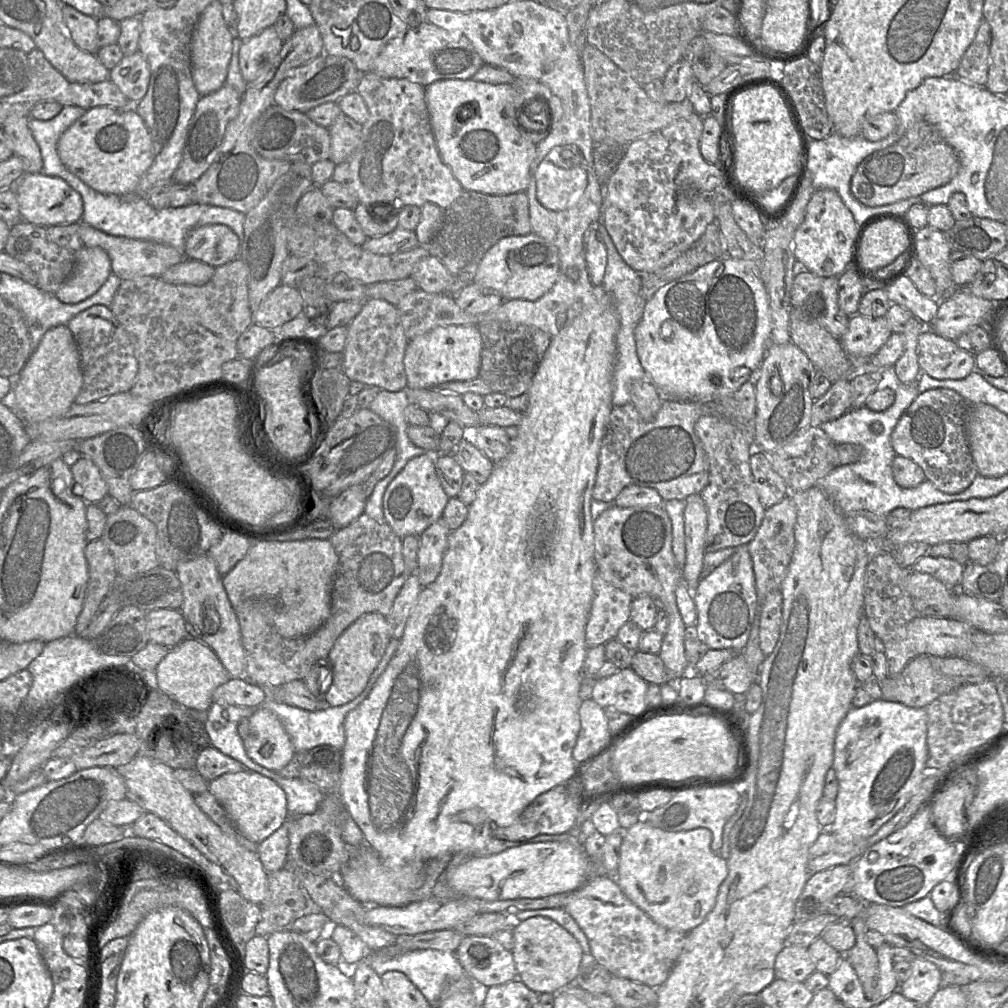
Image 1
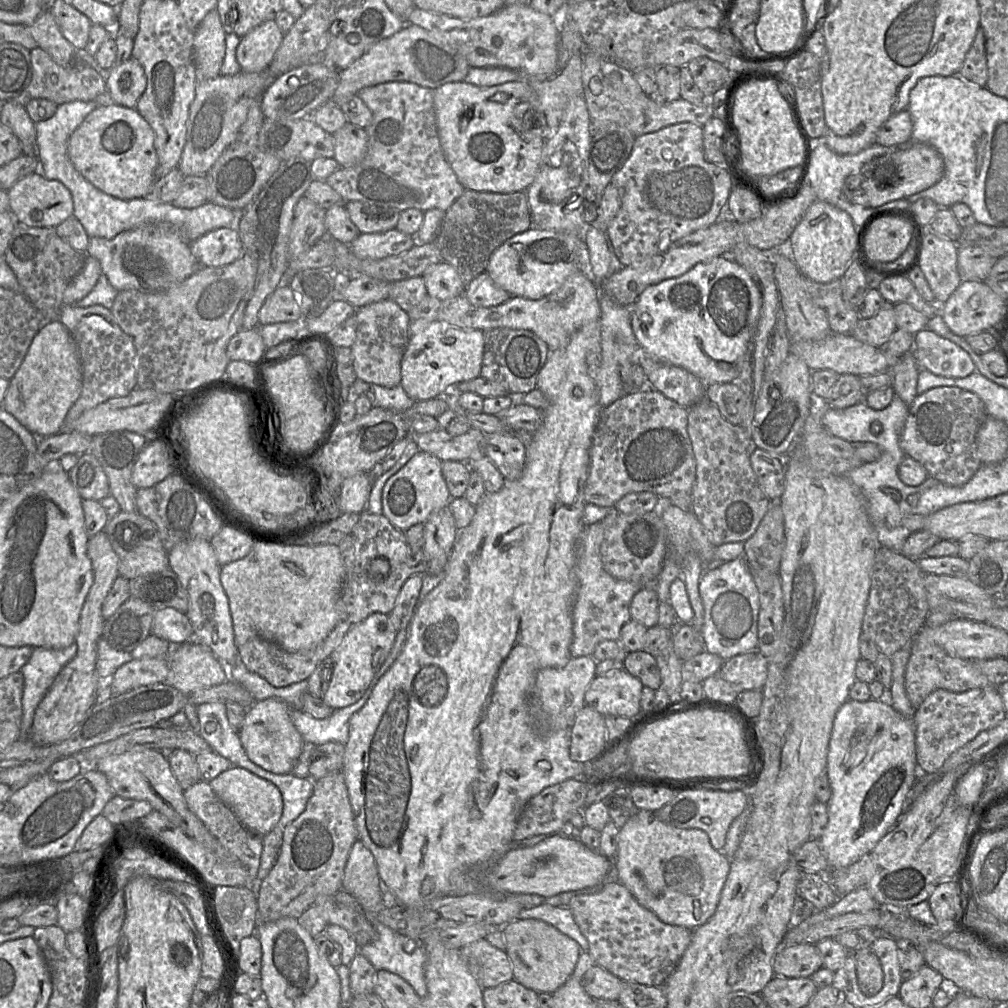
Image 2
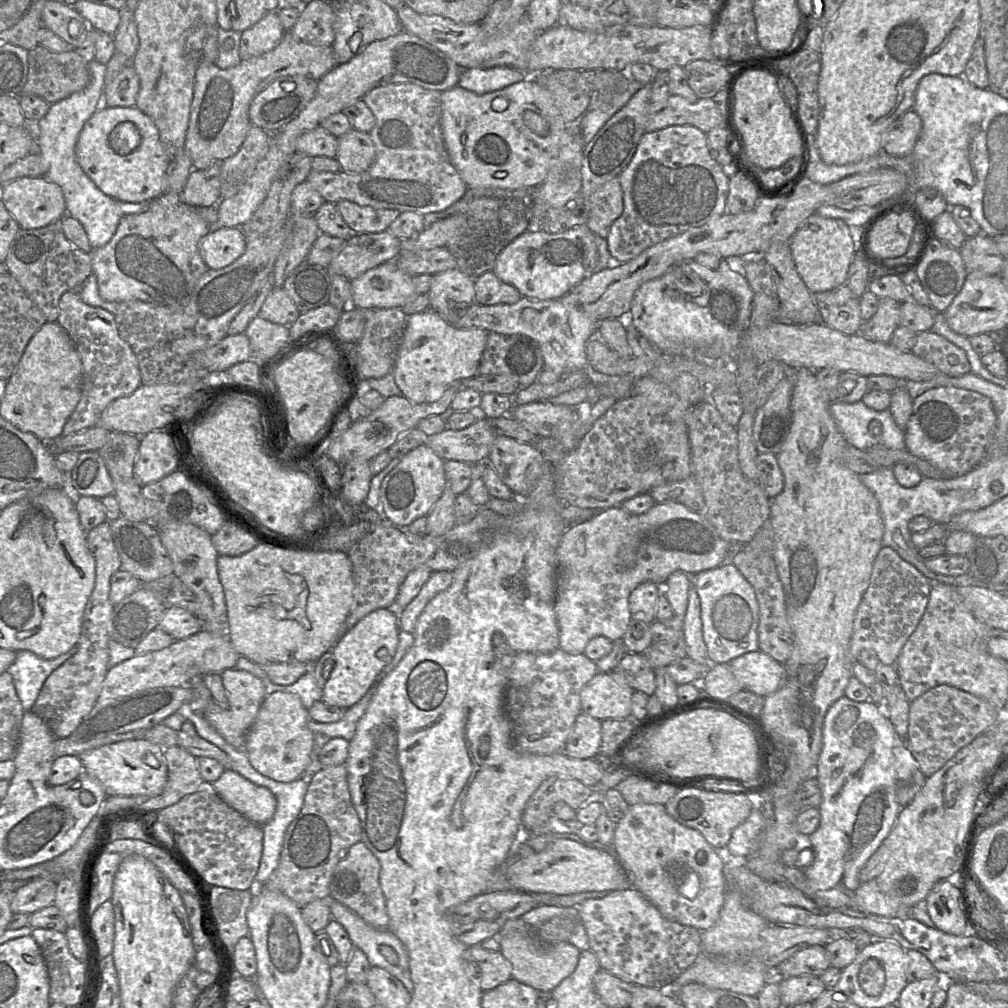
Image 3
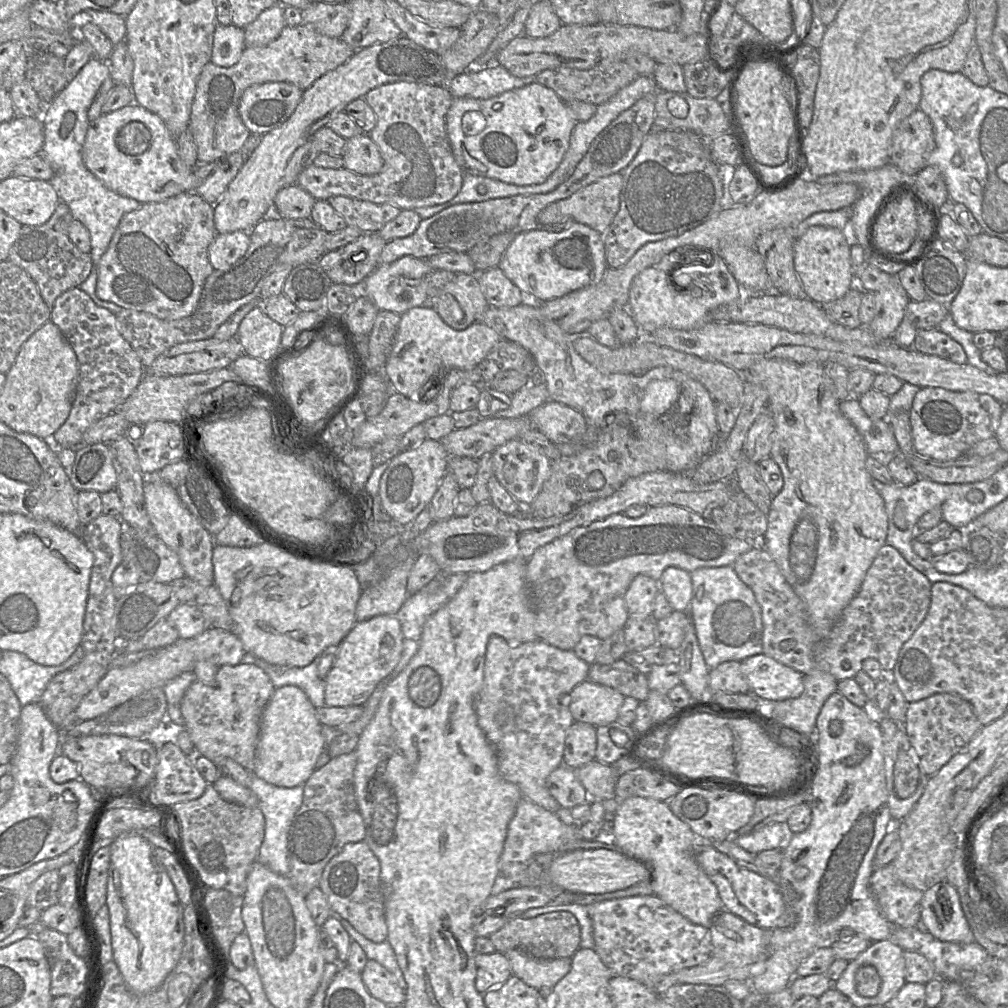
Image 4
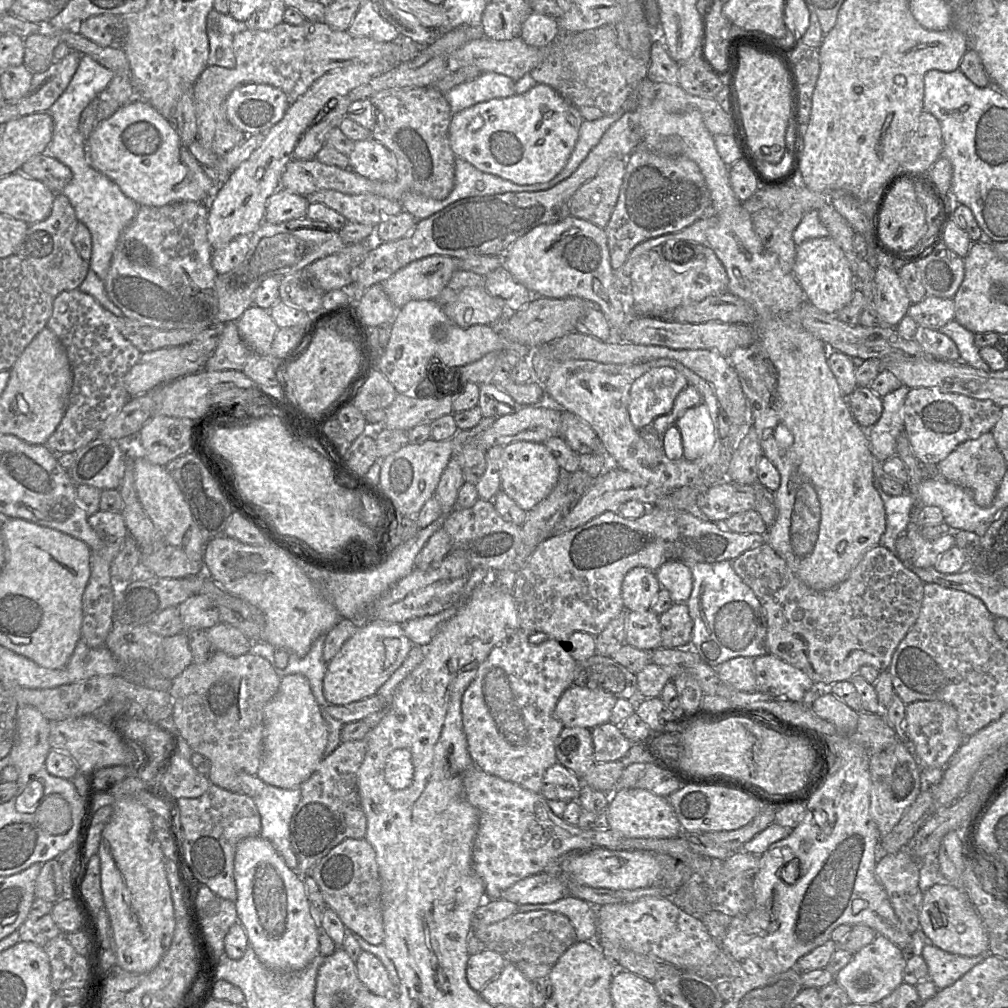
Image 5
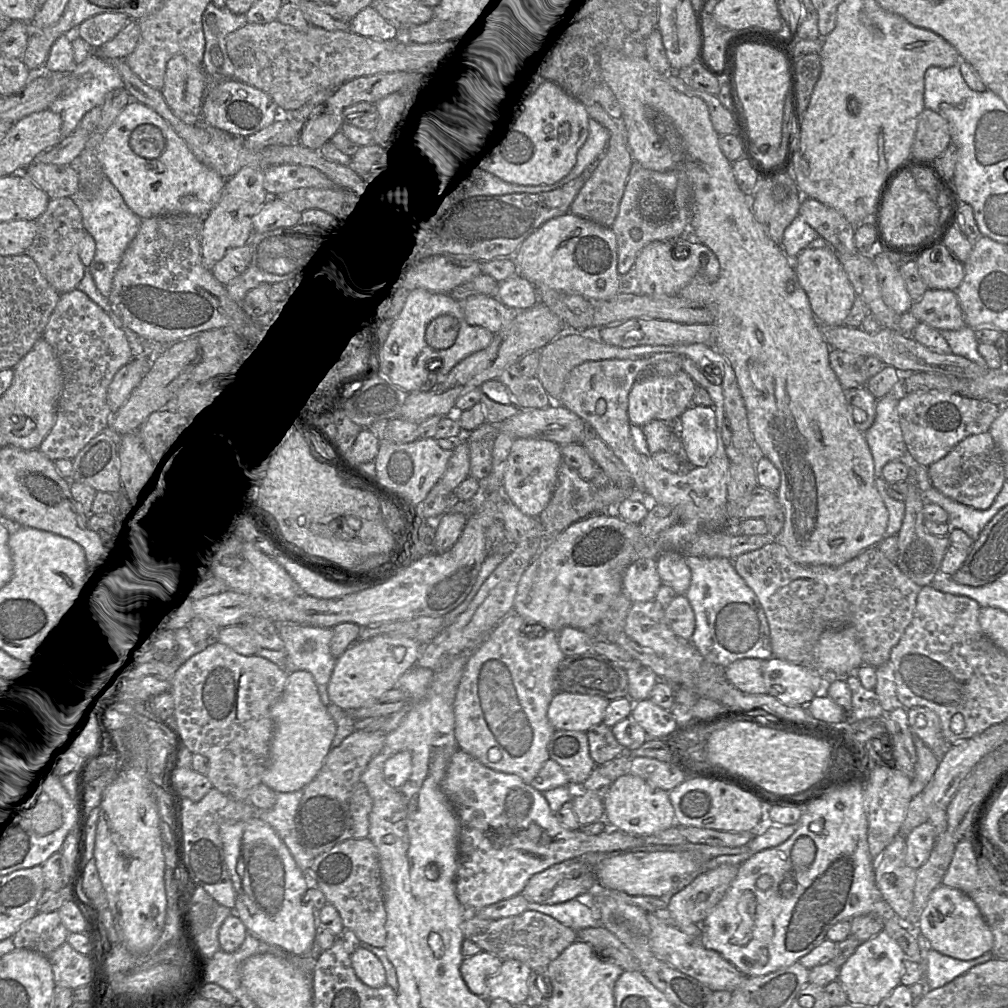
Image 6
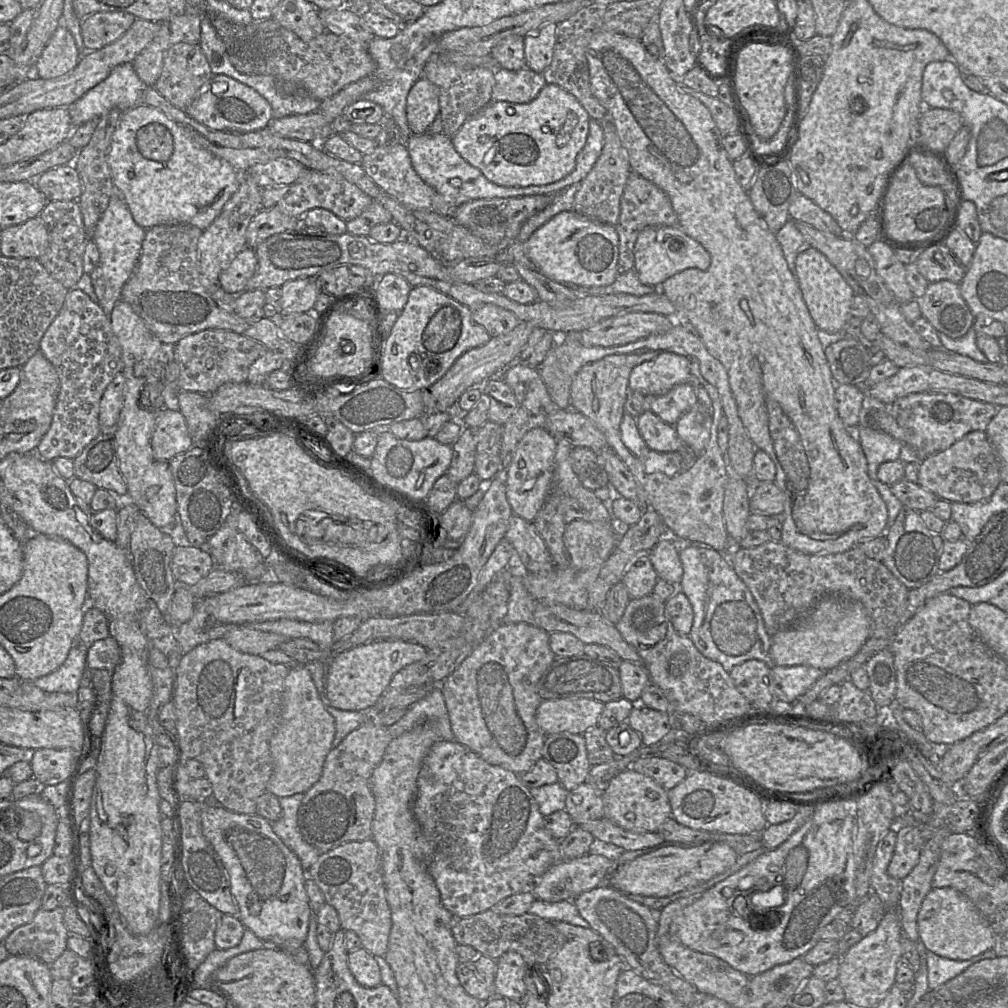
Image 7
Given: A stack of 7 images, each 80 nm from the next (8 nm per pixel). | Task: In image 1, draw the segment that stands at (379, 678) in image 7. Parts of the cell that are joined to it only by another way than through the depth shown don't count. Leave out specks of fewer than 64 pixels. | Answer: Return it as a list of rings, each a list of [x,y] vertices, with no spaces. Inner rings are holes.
[[[378,612],[362,615],[337,638],[328,655],[333,667],[333,680],[325,696],[326,705],[341,706],[354,700],[362,693],[391,639],[392,630],[386,616]]]

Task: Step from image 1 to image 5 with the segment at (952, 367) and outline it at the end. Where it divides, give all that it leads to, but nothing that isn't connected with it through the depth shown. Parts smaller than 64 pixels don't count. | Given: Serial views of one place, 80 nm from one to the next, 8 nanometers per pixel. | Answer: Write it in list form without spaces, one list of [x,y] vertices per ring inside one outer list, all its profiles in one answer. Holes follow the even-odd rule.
[[[918,326],[914,339],[928,356],[941,360],[960,361],[955,342],[939,330]]]

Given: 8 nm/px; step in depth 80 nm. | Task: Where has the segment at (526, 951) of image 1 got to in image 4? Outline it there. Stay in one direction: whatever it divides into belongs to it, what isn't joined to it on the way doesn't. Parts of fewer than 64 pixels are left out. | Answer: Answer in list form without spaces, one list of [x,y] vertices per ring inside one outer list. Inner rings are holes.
[[[518,949],[510,950],[505,955],[510,962],[512,974],[537,990],[545,986],[553,988],[569,973],[572,966],[570,957],[537,959]]]

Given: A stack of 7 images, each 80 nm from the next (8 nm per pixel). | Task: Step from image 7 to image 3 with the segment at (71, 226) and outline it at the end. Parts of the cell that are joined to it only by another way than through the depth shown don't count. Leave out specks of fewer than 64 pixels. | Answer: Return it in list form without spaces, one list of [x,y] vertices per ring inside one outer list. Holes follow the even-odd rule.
[[[62,219],[42,228],[20,228],[10,245],[4,264],[8,273],[19,282],[50,322],[58,319],[61,296],[67,291],[78,289],[93,272],[90,253],[82,251],[65,237]]]

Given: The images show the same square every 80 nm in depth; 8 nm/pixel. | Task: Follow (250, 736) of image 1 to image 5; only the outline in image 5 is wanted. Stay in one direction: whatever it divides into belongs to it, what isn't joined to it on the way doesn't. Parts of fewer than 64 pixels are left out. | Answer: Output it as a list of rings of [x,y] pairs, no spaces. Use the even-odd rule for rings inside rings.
[[[302,674],[284,676],[274,697],[263,709],[263,751],[256,776],[264,783],[283,789],[300,787],[307,781],[324,759],[328,741],[328,727],[322,707],[312,693],[309,681]]]

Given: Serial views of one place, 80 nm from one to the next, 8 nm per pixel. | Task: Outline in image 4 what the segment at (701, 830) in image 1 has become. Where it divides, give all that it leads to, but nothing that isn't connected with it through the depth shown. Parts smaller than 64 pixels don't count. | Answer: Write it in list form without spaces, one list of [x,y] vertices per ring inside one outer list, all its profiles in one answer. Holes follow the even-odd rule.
[[[637,796],[620,800],[611,827],[611,843],[649,868],[654,894],[692,923],[708,927],[723,909],[716,885],[696,860],[698,835],[674,815],[668,802]]]

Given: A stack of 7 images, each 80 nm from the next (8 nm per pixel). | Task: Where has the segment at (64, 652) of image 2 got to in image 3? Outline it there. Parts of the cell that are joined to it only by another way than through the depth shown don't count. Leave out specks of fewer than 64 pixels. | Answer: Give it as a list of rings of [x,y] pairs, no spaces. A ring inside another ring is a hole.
[[[77,645],[67,653],[50,660],[40,658],[26,650],[16,652],[15,661],[8,667],[7,672],[13,677],[16,693],[24,711],[32,709],[50,674],[76,652]]]

